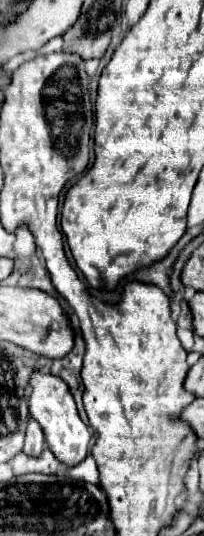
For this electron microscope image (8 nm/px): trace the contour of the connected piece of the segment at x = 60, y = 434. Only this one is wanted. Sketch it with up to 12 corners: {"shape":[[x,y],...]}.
{"shape":[[32,376],[32,418],[68,466],[88,456],[92,434],[66,382]]}

